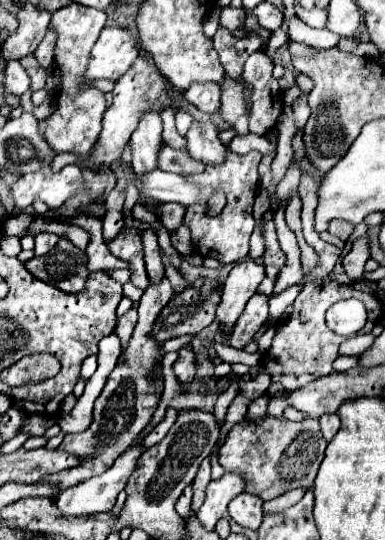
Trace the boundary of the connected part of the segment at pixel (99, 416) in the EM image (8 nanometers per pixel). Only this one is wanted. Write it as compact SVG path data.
M164 275L158 283L150 281L148 289L144 291L140 305L138 305L138 325L134 329L134 335L124 351L126 361L118 363L114 371L110 373L106 387L102 389L100 397L94 403L94 421L90 427L82 433L68 433L64 435L64 441L60 443L60 449L66 449L66 453L78 453L78 457L86 457L82 465L76 465L74 469L64 469L62 473L54 473L54 477L44 477L42 481L56 485L56 495L60 495L64 489L74 487L90 477L102 475L124 451L126 447L134 441L134 437L148 425L152 419L160 395L162 395L162 377L154 369L162 357L162 347L154 341L150 341L150 331L152 325L158 317L158 313L164 309L164 305L170 301L174 295L170 279Z

